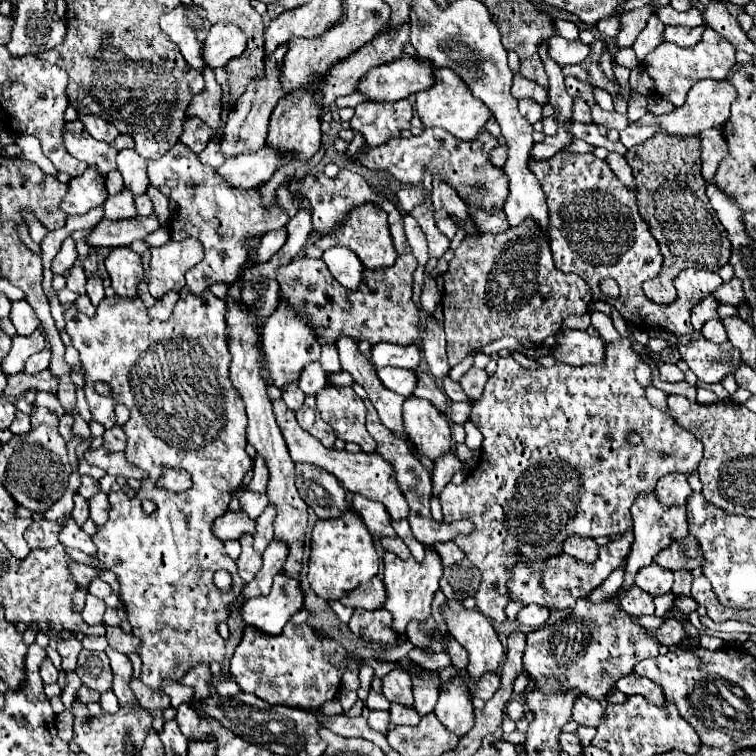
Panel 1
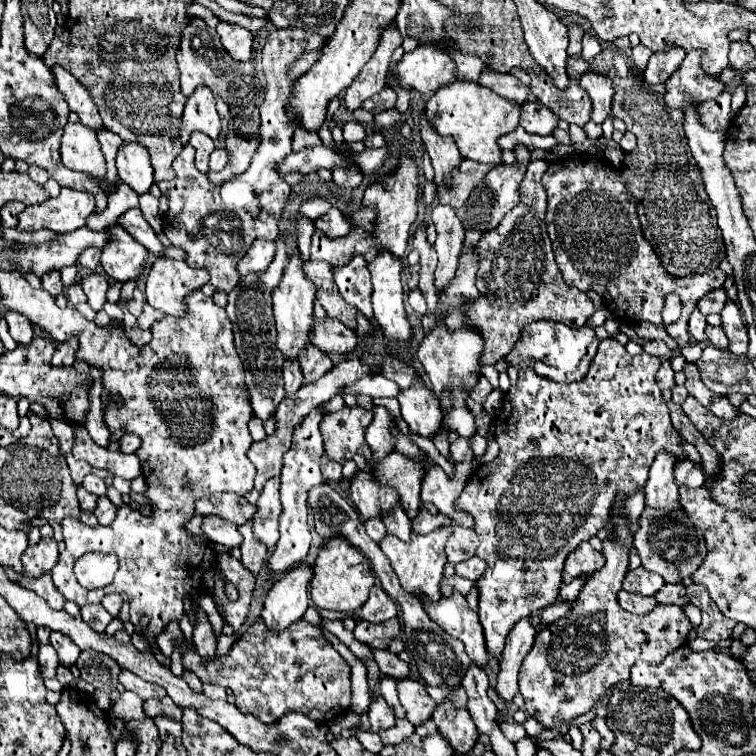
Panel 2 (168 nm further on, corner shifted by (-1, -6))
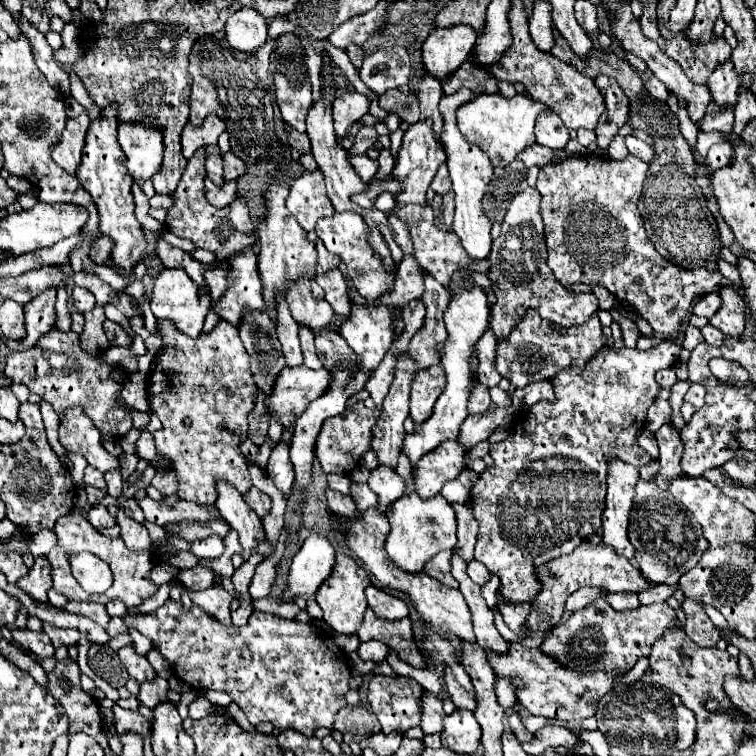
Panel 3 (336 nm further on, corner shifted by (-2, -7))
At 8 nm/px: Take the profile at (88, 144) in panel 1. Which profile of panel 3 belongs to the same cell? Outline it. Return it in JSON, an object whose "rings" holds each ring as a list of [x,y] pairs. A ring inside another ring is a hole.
{"rings":[[[81,112],[77,118],[67,120],[67,126],[63,130],[63,136],[51,150],[51,158],[69,174],[75,174],[79,162],[81,162],[81,150],[85,144],[85,136],[91,124],[89,112]]]}

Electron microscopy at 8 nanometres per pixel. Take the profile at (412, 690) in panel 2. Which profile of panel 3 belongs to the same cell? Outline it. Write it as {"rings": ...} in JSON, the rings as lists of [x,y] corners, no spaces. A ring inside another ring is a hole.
{"rings":[[[423,692],[423,716],[421,716],[421,730],[425,734],[441,734],[443,728],[443,702],[441,698]]]}

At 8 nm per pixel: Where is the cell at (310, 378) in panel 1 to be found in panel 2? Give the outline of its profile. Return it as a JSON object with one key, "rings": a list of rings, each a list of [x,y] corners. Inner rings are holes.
{"rings":[[[306,347],[306,351],[298,357],[302,375],[304,375],[304,383],[314,383],[316,379],[320,379],[320,375],[324,375],[330,367],[332,361],[326,353],[322,353],[318,347]]]}

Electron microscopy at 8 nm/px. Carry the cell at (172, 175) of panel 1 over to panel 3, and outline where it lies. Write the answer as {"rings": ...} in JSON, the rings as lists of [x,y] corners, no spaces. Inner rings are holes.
{"rings":[[[199,148],[193,154],[193,158],[187,162],[183,178],[181,178],[177,190],[171,194],[171,198],[175,200],[175,206],[167,212],[165,226],[175,236],[189,238],[191,242],[195,242],[197,248],[207,248],[217,254],[215,266],[205,272],[205,280],[209,282],[211,296],[213,296],[213,300],[217,300],[227,288],[227,268],[221,266],[221,260],[227,260],[227,258],[239,254],[243,248],[249,248],[255,244],[255,222],[251,220],[245,198],[237,198],[225,208],[215,208],[207,202],[207,198],[203,194],[203,182],[206,177],[205,157],[205,149]]]}

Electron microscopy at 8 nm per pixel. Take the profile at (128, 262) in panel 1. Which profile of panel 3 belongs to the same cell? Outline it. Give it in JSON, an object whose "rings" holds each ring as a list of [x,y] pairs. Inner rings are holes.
{"rings":[[[111,104],[101,110],[99,118],[91,122],[91,128],[85,138],[85,148],[81,156],[81,164],[75,172],[79,178],[81,186],[91,194],[93,202],[99,208],[99,230],[101,234],[107,234],[115,240],[115,248],[111,252],[111,260],[117,268],[121,270],[131,270],[137,260],[145,256],[145,234],[141,224],[137,222],[133,210],[133,194],[131,194],[131,184],[133,178],[127,174],[125,168],[125,154],[121,152],[121,146],[117,144],[117,126],[119,126],[119,108],[117,104]]]}

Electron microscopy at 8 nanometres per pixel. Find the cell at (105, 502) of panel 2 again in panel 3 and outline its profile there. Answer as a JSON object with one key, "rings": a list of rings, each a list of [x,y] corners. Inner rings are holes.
{"rings":[[[93,506],[87,512],[87,520],[97,528],[97,530],[105,530],[105,528],[113,528],[115,526],[115,518],[109,514],[109,510],[105,506]]]}

